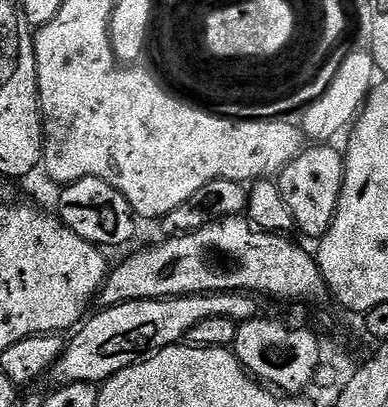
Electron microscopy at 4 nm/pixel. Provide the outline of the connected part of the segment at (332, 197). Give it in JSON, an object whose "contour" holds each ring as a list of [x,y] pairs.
{"contour":[[[310,146],[299,151],[294,161],[286,165],[276,177],[276,187],[282,195],[282,203],[294,217],[297,231],[302,231],[306,236],[325,236],[334,220],[335,207],[342,189],[344,156],[339,149],[337,152],[332,147],[334,146]]]}

